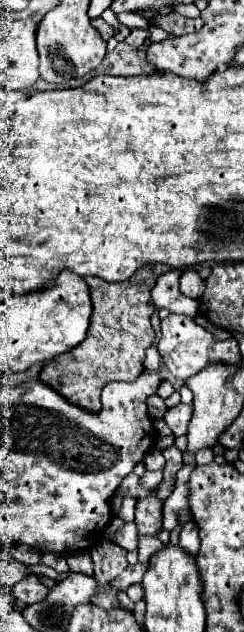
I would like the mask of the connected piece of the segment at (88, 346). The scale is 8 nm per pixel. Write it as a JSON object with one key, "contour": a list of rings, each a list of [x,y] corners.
{"contour":[[[142,268],[136,272],[136,282],[132,286],[126,286],[126,282],[108,284],[92,276],[86,276],[84,280],[90,286],[94,304],[88,336],[82,340],[82,344],[78,344],[78,348],[72,348],[70,352],[46,362],[44,370],[40,372],[40,380],[54,386],[54,390],[66,396],[72,404],[98,412],[100,392],[108,382],[134,382],[144,370],[146,350],[154,344],[154,330],[150,326],[154,302],[150,290],[156,284],[156,274],[152,268]]]}

